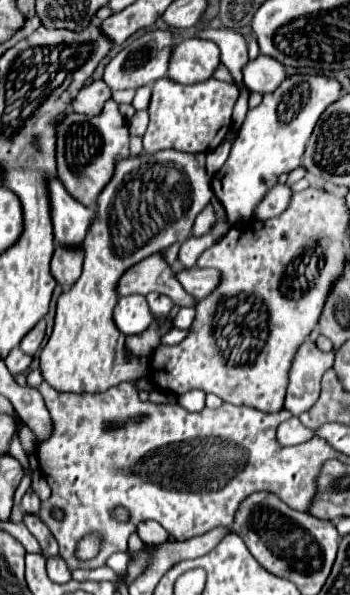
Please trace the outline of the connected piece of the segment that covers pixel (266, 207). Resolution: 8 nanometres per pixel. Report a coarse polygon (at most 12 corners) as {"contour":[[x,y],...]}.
{"contour":[[274,186],[258,204],[254,218],[276,218],[286,210],[292,190]]}

